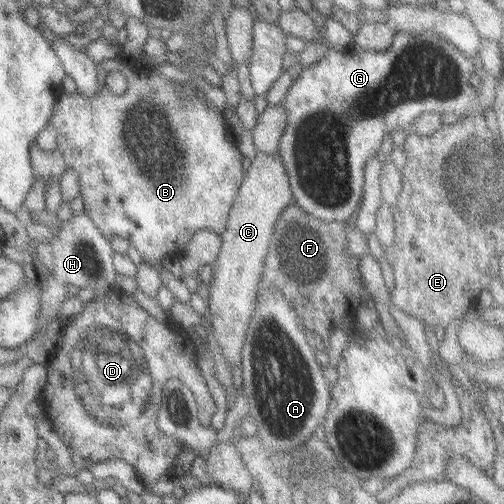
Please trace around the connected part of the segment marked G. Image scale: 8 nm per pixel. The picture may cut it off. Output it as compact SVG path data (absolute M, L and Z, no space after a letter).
M397 30L389 50L379 53L351 49L349 52L327 48L327 54L319 55L318 61L302 71L289 85L280 105L285 113L285 128L277 143L277 154L284 166L292 195L291 203L305 214L323 222L345 222L358 210L361 200L361 184L365 160L369 160L385 134L410 129L421 112L455 112L465 114L469 106L477 102L477 80L473 76L472 62L459 51L453 50L445 40L435 34L419 34L413 38L409 33Z

